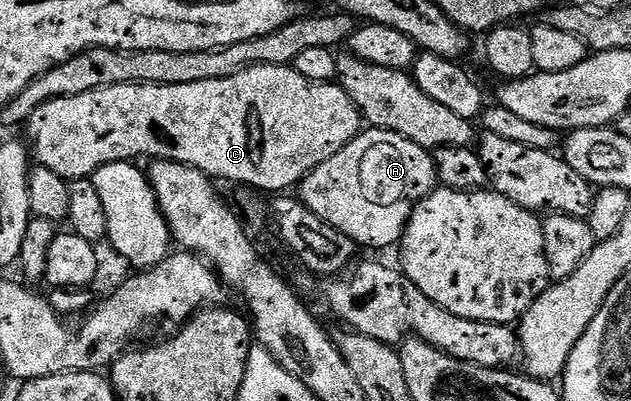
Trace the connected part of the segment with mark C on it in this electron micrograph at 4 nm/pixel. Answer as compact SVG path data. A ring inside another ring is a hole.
M250 66L247 70L238 72L234 76L226 76L222 80L198 80L198 84L174 84L173 86L145 86L143 84L133 84L130 86L107 86L106 88L98 88L94 92L82 92L78 96L66 96L65 98L55 98L50 100L44 106L39 106L26 123L26 131L28 130L27 141L30 143L30 154L37 159L39 165L45 166L50 172L58 172L58 176L69 180L77 178L91 179L98 168L102 168L111 162L132 162L140 160L145 154L148 160L159 160L161 162L177 162L178 164L186 164L204 171L209 178L224 182L241 182L242 185L248 186L253 191L260 190L276 190L272 192L288 192L297 184L304 181L304 177L314 168L318 168L318 164L322 164L326 160L330 160L338 152L342 152L342 148L346 148L346 144L350 144L350 140L354 140L356 135L361 133L362 119L358 108L354 104L354 100L350 100L350 96L346 96L346 92L338 84L330 82L315 82L314 80L306 80L306 76L302 76L292 66Z

